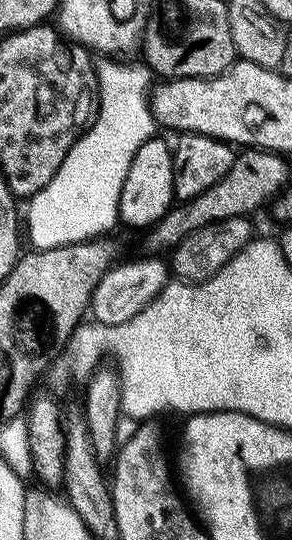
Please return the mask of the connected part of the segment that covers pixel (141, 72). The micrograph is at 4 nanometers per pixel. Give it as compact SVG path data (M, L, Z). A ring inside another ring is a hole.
M101 60L97 67L97 90L101 93L101 101L97 104L97 116L89 124L88 130L77 139L76 144L67 152L59 172L38 194L28 199L29 215L24 215L23 222L27 227L27 238L34 250L46 250L63 244L75 244L88 238L99 238L110 233L109 222L118 221L119 192L123 188L123 180L131 168L131 160L135 152L147 139L154 137L155 123L153 110L149 107L151 90L151 71L148 66L139 64L128 66L125 60Z

